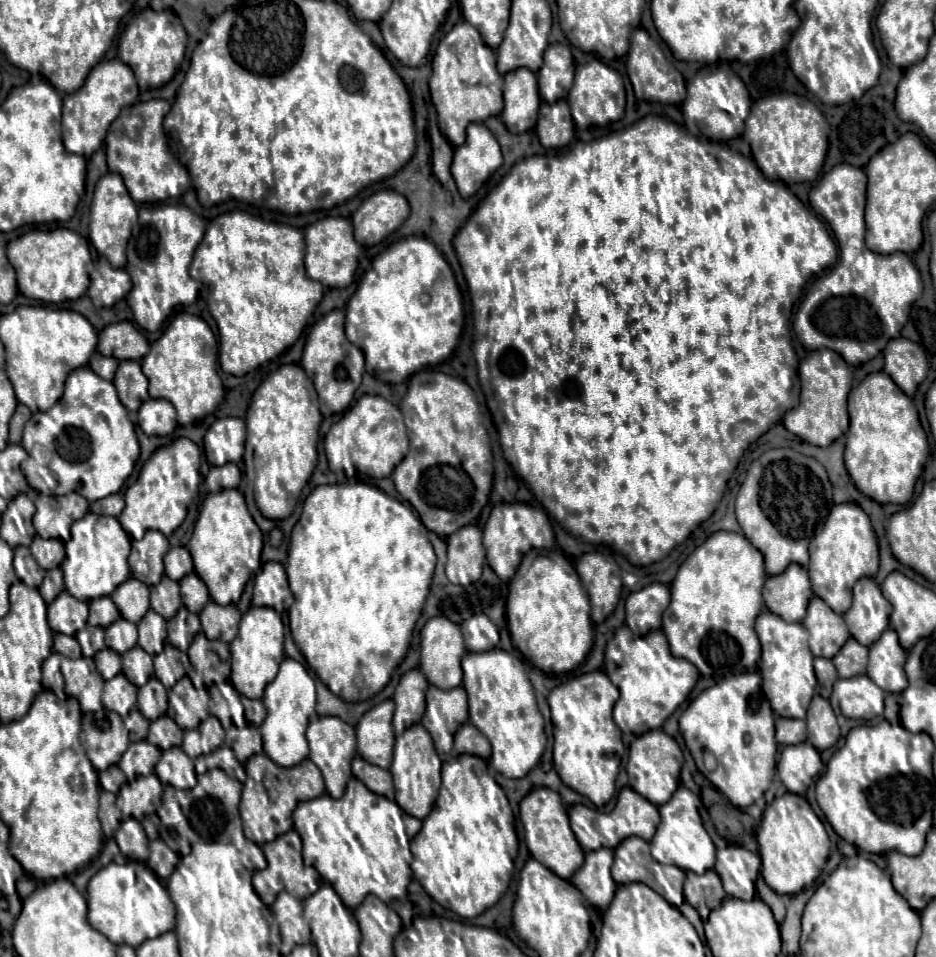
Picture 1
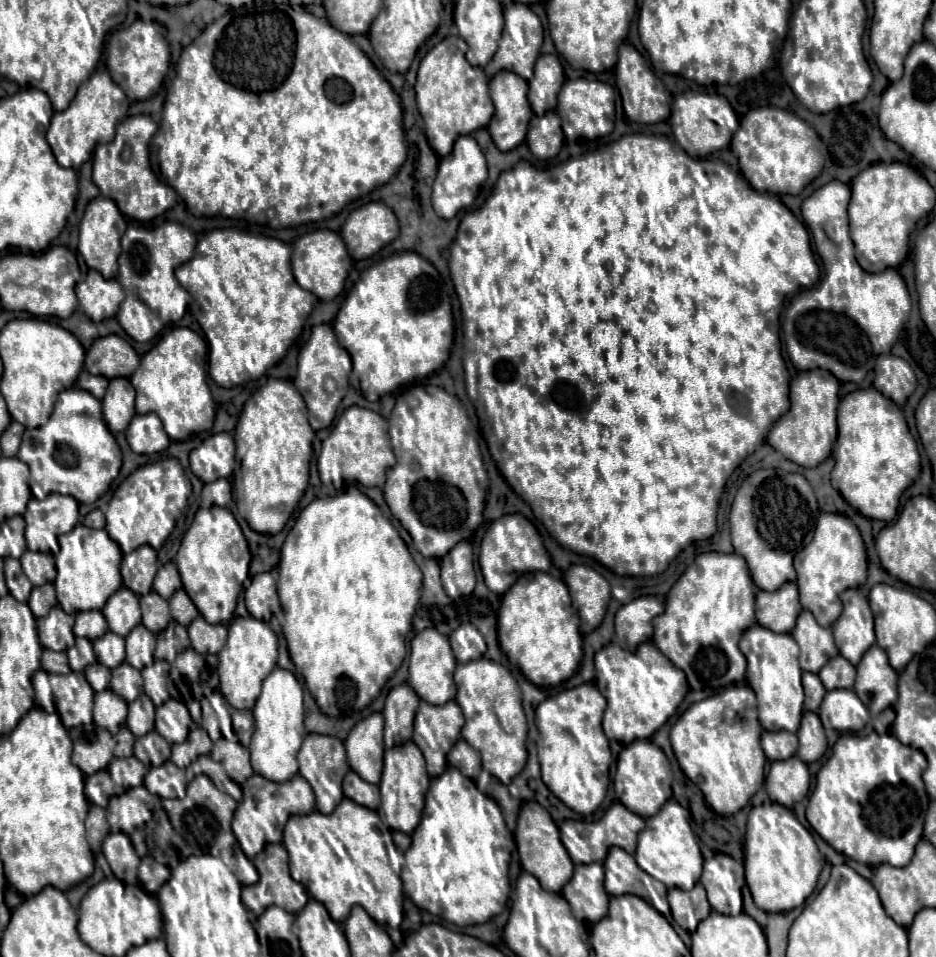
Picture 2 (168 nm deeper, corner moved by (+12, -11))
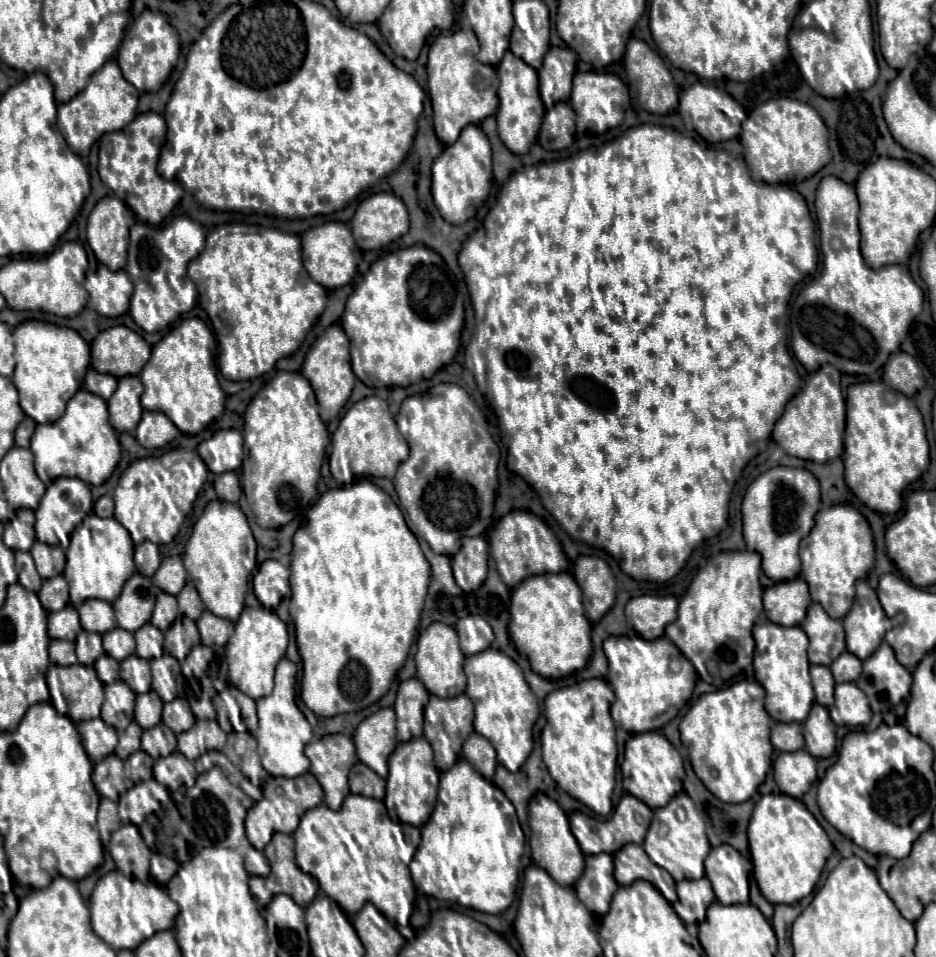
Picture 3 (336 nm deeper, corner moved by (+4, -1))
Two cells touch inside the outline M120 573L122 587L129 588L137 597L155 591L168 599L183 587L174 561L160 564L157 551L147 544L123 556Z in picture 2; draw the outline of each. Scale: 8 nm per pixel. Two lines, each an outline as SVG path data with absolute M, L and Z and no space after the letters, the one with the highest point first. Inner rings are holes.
M144 544L123 556L120 564L122 587L129 588L137 597L152 592L153 581L160 567L157 551Z
M174 561L161 564L156 572L152 591L158 592L159 596L168 599L175 591L183 587L183 583Z

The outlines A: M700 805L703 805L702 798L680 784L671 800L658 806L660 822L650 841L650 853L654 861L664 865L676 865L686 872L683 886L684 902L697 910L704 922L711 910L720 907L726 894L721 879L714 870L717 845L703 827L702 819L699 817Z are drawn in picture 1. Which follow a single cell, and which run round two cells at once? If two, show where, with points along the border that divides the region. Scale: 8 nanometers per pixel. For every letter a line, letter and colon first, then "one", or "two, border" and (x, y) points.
A: two, border (713, 870), (708, 869), (700, 874), (691, 870), (685, 871)

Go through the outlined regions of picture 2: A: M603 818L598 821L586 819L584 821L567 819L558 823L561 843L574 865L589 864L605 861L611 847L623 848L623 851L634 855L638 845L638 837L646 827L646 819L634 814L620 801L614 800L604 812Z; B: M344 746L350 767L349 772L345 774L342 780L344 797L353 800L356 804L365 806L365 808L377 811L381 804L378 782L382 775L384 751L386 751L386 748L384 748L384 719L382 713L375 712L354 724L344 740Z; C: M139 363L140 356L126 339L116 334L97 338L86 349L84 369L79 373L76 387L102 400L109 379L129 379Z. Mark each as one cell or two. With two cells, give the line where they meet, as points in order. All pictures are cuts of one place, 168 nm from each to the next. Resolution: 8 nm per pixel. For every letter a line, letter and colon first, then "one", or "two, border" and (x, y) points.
A: one
B: two, border (350, 769), (352, 768), (364, 779), (377, 785)
C: two, border (84, 369), (90, 373), (104, 375), (108, 379)

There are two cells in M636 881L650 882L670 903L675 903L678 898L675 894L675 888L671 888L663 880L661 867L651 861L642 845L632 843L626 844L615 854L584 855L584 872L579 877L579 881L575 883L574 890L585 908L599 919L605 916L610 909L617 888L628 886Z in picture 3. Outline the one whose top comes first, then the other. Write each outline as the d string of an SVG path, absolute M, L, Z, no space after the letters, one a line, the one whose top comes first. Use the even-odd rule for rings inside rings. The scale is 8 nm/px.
M626 844L612 856L614 858L614 878L620 886L628 886L636 881L650 882L667 901L675 903L678 898L675 888L671 888L663 880L663 870L651 861L642 845Z
M612 854L584 855L584 872L575 883L574 890L580 902L596 918L607 914L619 886L614 878Z

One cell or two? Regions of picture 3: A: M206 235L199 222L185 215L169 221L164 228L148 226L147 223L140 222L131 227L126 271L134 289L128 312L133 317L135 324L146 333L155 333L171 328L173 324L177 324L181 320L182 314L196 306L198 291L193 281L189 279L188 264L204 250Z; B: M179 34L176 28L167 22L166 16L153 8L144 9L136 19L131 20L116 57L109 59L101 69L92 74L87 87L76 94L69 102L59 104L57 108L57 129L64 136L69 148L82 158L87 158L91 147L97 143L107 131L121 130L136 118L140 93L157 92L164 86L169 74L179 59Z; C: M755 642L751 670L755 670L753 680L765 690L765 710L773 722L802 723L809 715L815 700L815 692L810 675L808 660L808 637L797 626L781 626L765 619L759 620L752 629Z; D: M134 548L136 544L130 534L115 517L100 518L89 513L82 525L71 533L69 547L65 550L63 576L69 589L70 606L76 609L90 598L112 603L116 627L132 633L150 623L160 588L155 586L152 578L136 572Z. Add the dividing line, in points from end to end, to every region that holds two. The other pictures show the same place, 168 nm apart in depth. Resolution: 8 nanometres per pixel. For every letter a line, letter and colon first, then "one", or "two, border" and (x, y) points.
A: one
B: two, border (115, 58), (122, 75), (139, 93)
C: one
D: two, border (135, 570), (124, 582), (120, 594), (111, 602)

